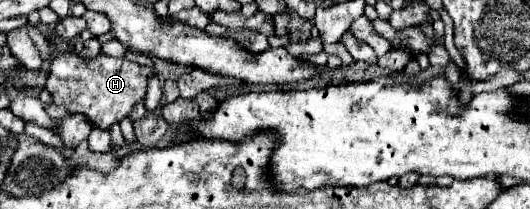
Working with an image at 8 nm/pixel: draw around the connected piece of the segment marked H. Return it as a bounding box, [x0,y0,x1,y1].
[46,54,154,130]

